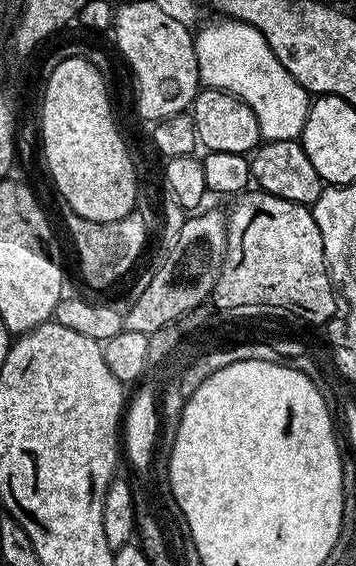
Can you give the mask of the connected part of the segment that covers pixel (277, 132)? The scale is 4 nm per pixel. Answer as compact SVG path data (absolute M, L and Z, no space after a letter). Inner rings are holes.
M221 19L218 25L209 25L195 37L197 46L197 66L201 76L200 84L211 89L222 89L247 103L251 111L255 111L255 119L259 119L261 136L265 141L296 141L300 138L303 127L307 123L307 115L311 104L310 94L303 86L285 70L283 63L275 59L267 39L259 30L242 21Z

